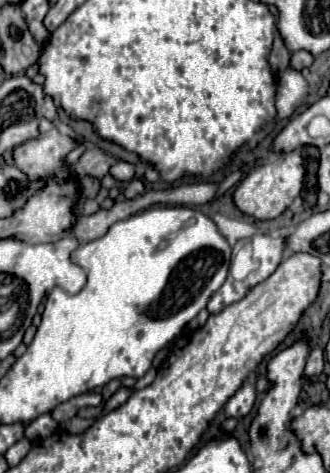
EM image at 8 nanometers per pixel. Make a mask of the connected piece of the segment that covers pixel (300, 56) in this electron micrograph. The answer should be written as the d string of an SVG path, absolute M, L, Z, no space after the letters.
M295 51L293 55L291 55L291 67L293 69L305 69L305 67L309 67L313 63L313 55L309 53L309 51Z

